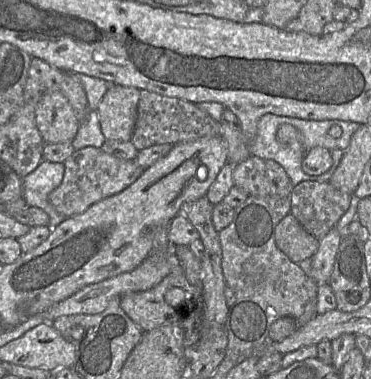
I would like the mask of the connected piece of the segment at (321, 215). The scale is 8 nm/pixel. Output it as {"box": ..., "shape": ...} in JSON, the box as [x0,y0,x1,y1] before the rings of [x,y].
{"box":[290,181,352,240],"shape":[[[302,181],[290,193],[290,213],[318,240],[333,228],[351,203],[352,194],[336,189],[329,181]]]}

